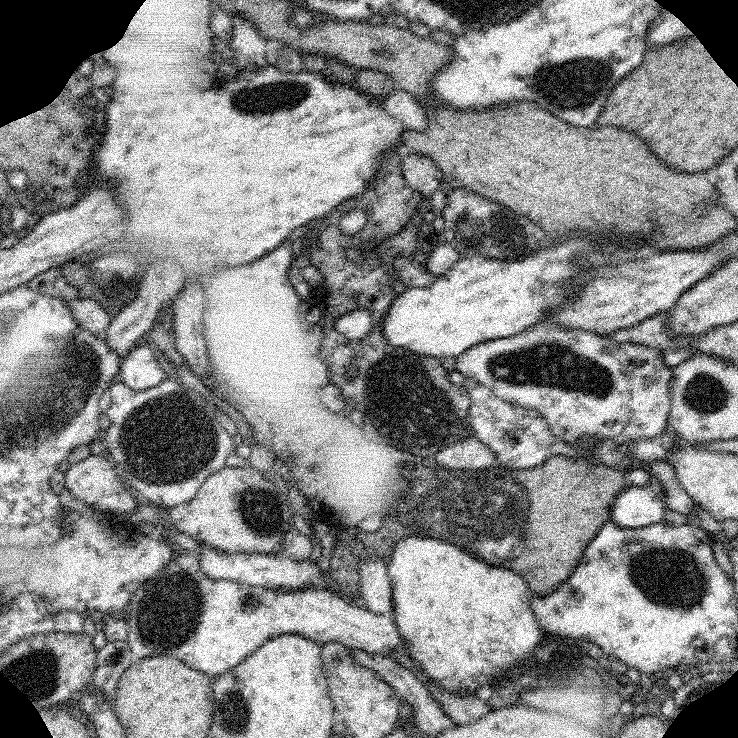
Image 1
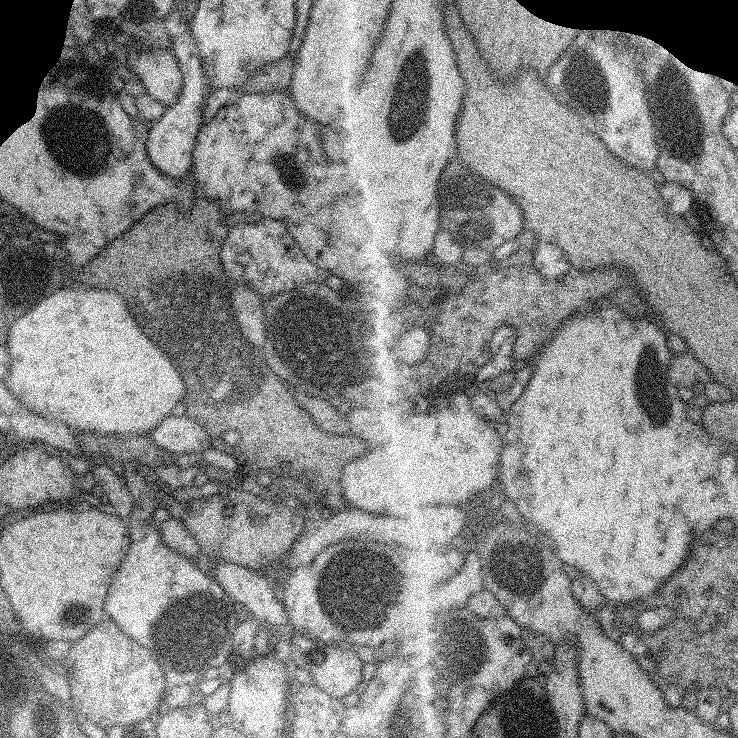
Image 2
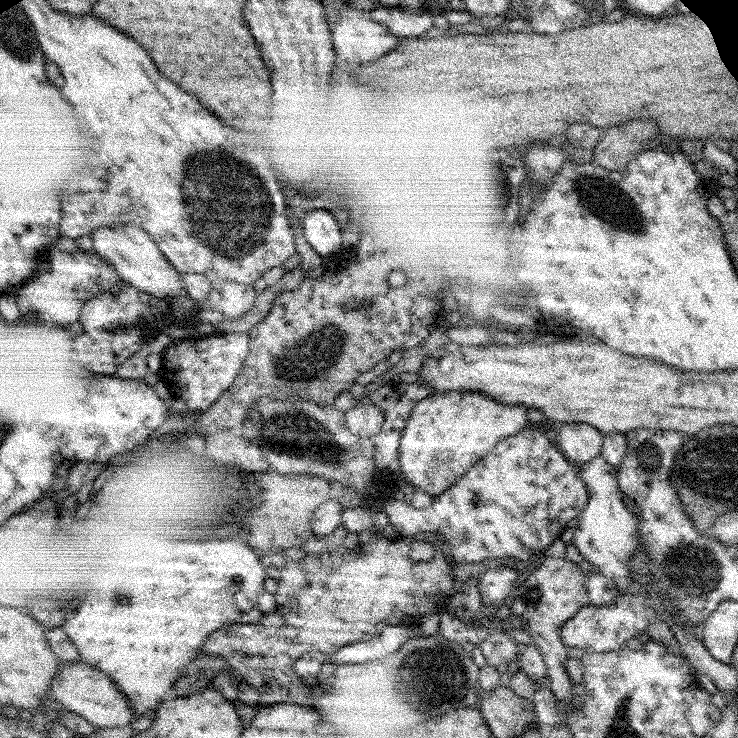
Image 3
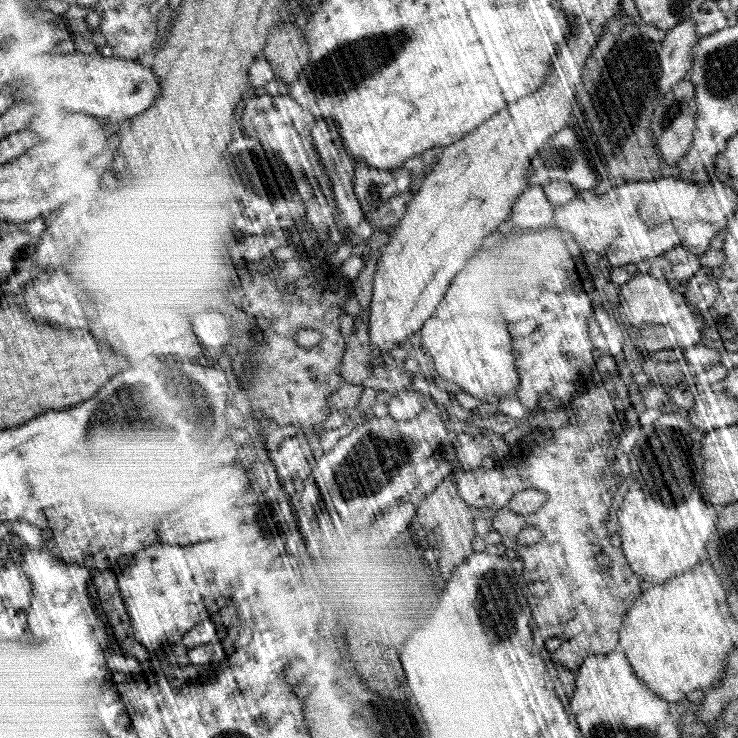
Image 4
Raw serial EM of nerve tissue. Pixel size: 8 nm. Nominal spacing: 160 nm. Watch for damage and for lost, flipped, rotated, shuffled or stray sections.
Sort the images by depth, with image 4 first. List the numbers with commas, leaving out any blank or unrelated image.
4, 3, 2, 1

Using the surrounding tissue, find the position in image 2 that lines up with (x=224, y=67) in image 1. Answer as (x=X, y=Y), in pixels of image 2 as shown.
(x=699, y=407)

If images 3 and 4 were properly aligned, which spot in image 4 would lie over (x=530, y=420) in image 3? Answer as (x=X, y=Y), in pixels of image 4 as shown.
(x=485, y=241)

